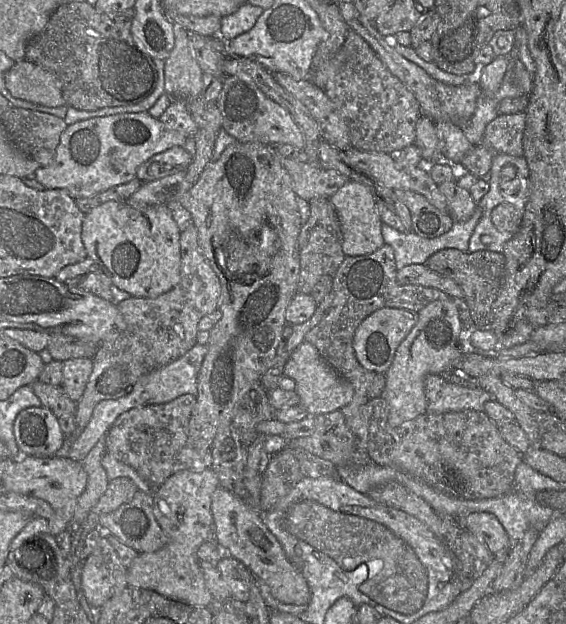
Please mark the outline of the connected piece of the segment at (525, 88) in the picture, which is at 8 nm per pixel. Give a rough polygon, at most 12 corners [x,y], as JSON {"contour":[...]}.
{"contour":[[508,56],[500,89],[491,97],[528,95],[533,76],[522,62]]}

